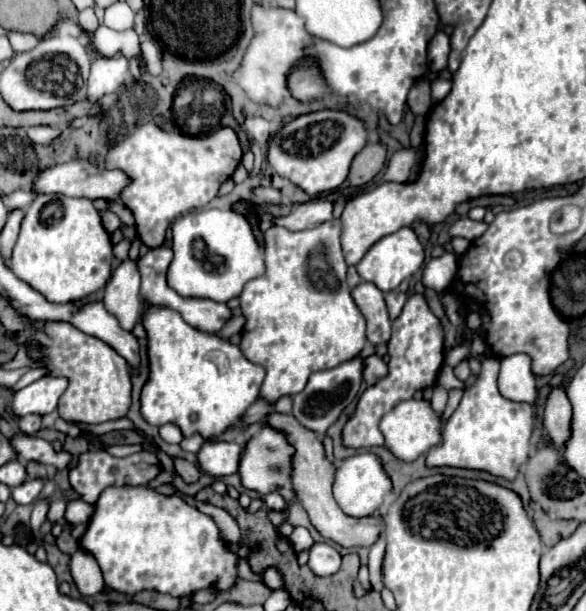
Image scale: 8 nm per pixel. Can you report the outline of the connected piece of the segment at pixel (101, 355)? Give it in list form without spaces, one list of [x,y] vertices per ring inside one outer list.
[[[48,323],[44,327],[44,331],[52,337],[54,343],[50,343],[44,351],[34,351],[30,353],[32,359],[42,359],[48,357],[48,367],[50,367],[50,375],[60,375],[60,377],[68,377],[68,389],[62,395],[60,403],[58,403],[58,413],[64,421],[74,421],[74,423],[82,423],[82,425],[96,425],[96,423],[104,423],[110,419],[120,419],[126,415],[128,407],[130,407],[130,373],[128,373],[128,361],[124,357],[120,357],[112,347],[108,347],[106,343],[102,343],[96,337],[84,335],[82,331],[78,331],[76,327],[68,325],[68,323]]]

